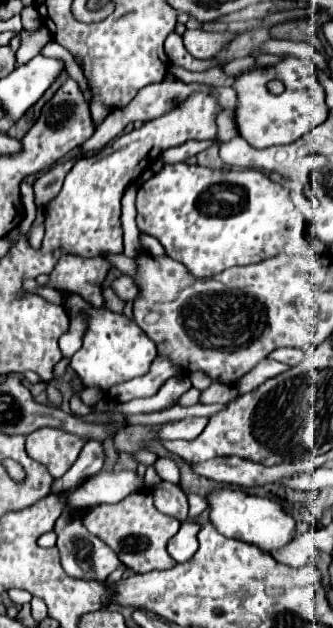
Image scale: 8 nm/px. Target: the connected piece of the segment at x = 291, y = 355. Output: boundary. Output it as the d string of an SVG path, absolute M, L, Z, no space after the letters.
M277 348L275 352L271 352L267 358L277 360L277 362L285 362L289 366L297 366L303 360L303 350L295 350L295 348Z

